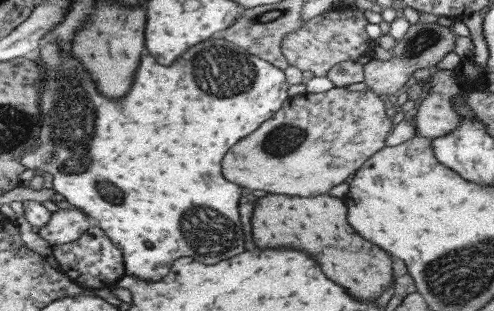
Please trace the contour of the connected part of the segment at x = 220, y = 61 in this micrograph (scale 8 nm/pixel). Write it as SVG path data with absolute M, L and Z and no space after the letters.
M216 36L192 45L169 67L157 65L151 55L143 55L129 93L121 99L109 99L99 95L87 69L73 57L68 46L61 49L55 40L43 41L37 62L44 67L45 75L39 97L43 129L37 143L20 157L20 162L26 169L45 174L53 191L95 221L123 252L127 275L159 281L176 259L193 257L213 265L245 251L239 223L241 189L229 189L231 183L223 179L219 163L241 137L255 131L290 98L283 69Z

